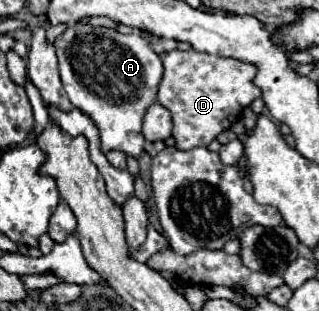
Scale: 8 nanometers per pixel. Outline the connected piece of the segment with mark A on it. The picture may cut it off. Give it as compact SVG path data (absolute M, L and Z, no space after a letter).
M73 23L55 39L59 71L69 101L85 109L97 121L101 149L121 149L129 157L139 157L145 147L141 121L157 97L157 85L163 75L161 57L139 35L123 35L115 29Z

